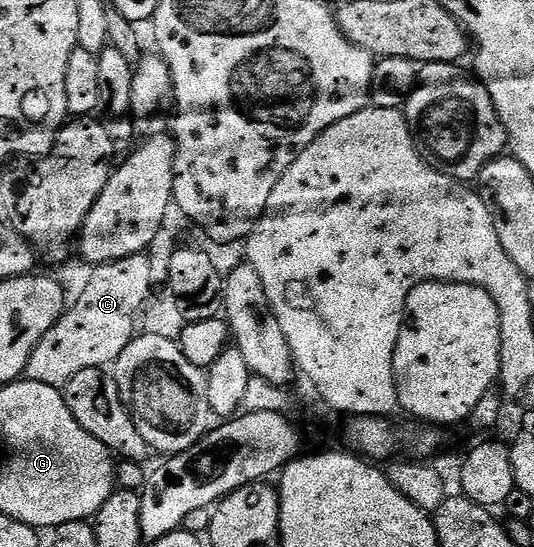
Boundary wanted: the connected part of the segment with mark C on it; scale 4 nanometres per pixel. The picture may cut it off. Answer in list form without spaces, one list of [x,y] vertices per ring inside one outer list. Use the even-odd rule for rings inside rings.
[[[143,253],[97,264],[87,277],[86,288],[79,293],[78,300],[67,306],[66,312],[34,350],[25,378],[40,381],[40,385],[65,389],[76,373],[97,367],[106,369],[117,363],[120,353],[134,340],[140,316],[154,291],[154,267],[150,257]]]

